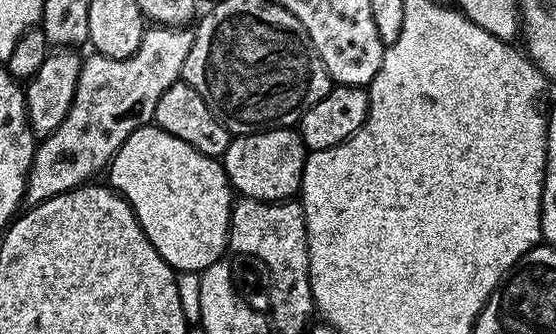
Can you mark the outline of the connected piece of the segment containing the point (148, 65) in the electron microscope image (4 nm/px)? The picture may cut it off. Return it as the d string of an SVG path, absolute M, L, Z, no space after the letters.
M152 24L144 28L141 47L137 47L132 57L109 59L96 52L91 57L84 56L69 113L61 119L61 127L53 135L36 144L22 204L40 205L45 199L53 199L98 178L95 176L110 166L121 143L142 125L152 124L157 99L182 78L185 55L189 55L194 38L190 28Z

